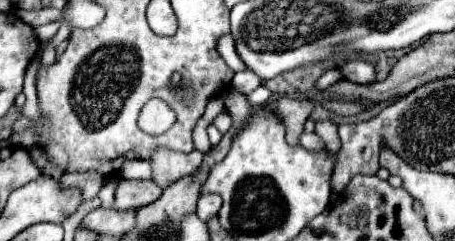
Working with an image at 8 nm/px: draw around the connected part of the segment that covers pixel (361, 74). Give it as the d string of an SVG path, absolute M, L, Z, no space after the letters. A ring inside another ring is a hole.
M348 61L340 67L344 73L344 79L350 79L354 83L372 83L376 81L376 69L366 61Z

